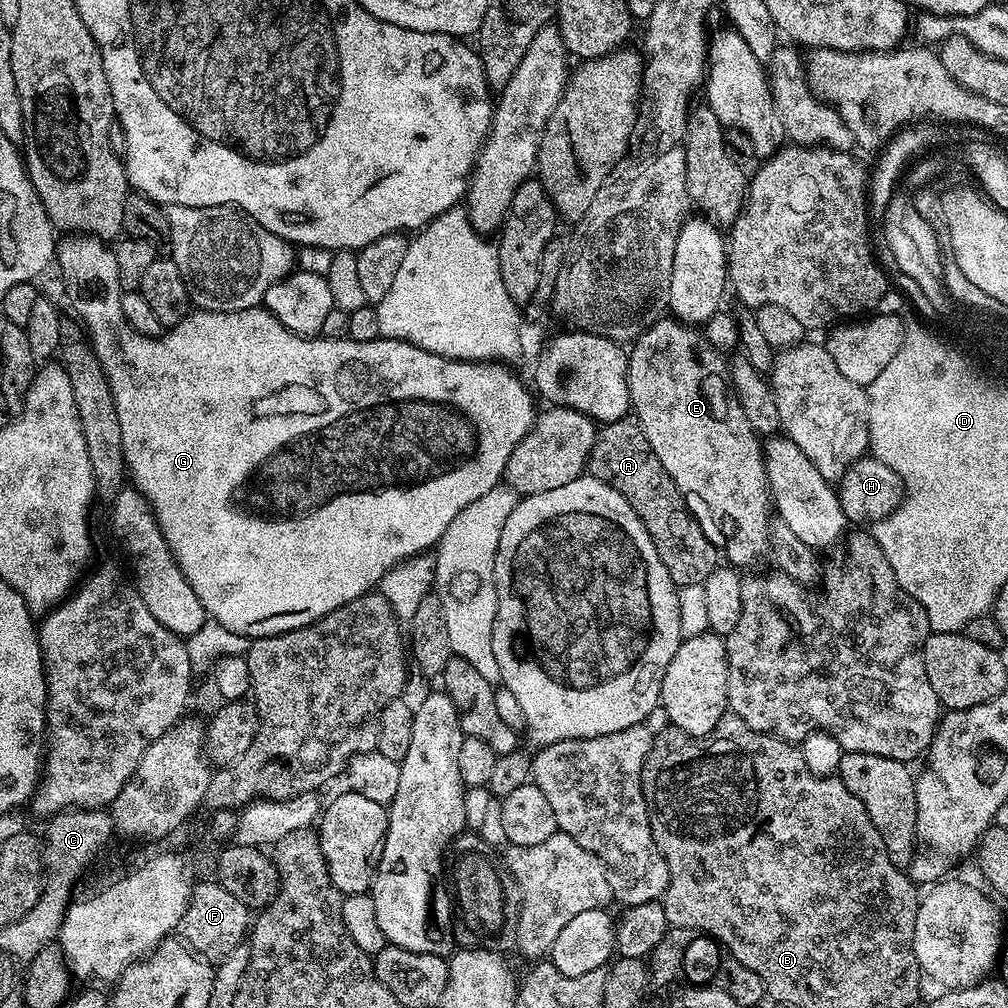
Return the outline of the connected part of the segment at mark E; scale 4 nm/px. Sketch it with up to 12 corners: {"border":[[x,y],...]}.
{"border":[[649,324],[628,352],[654,458],[765,559],[761,437],[703,331]]}

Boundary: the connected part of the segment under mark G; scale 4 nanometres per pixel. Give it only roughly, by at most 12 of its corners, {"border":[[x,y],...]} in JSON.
{"border":[[57,243],[205,613],[282,634],[435,549],[536,423],[507,363],[143,336]]}

